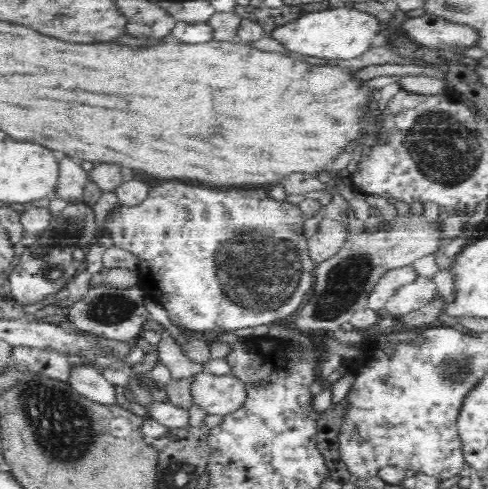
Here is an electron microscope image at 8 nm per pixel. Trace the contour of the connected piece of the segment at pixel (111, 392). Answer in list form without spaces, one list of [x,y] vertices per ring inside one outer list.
[[[93,363],[74,368],[68,382],[89,401],[106,406],[117,405],[116,385],[107,381]]]

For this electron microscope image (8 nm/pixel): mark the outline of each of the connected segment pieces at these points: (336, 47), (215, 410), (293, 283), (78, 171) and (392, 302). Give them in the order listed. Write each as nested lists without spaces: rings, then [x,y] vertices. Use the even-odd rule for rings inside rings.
[[[344,4],[336,8],[324,8],[324,10],[304,14],[298,19],[276,28],[271,34],[289,51],[326,60],[350,59],[360,56],[378,42],[380,23],[380,20],[376,19],[372,12],[350,8]]]
[[[203,372],[197,374],[196,382],[192,388],[192,396],[194,404],[198,404],[206,410],[207,414],[217,414],[226,416],[232,412],[236,412],[247,400],[247,386],[243,378],[235,374],[228,373],[227,375],[214,375],[211,372]]]
[[[164,180],[148,190],[148,196],[143,202],[134,206],[128,204],[116,205],[107,216],[106,230],[114,239],[114,245],[128,250],[138,256],[140,260],[138,275],[138,287],[144,292],[144,297],[153,298],[165,309],[171,322],[178,327],[187,328],[188,332],[207,334],[215,332],[222,334],[230,330],[242,330],[242,328],[256,328],[256,326],[269,326],[281,320],[289,321],[299,310],[308,295],[311,293],[312,282],[315,281],[314,272],[317,263],[309,254],[309,240],[304,236],[304,221],[306,217],[296,204],[290,204],[286,199],[276,200],[270,198],[270,186],[198,186],[198,184],[186,184],[184,180]]]
[[[64,156],[59,162],[59,181],[54,186],[52,196],[74,203],[80,200],[84,185],[89,181],[88,171],[80,165],[80,160]]]
[[[418,276],[415,282],[402,286],[385,304],[386,310],[392,315],[405,315],[410,310],[423,305],[436,294],[436,284],[432,278]]]

